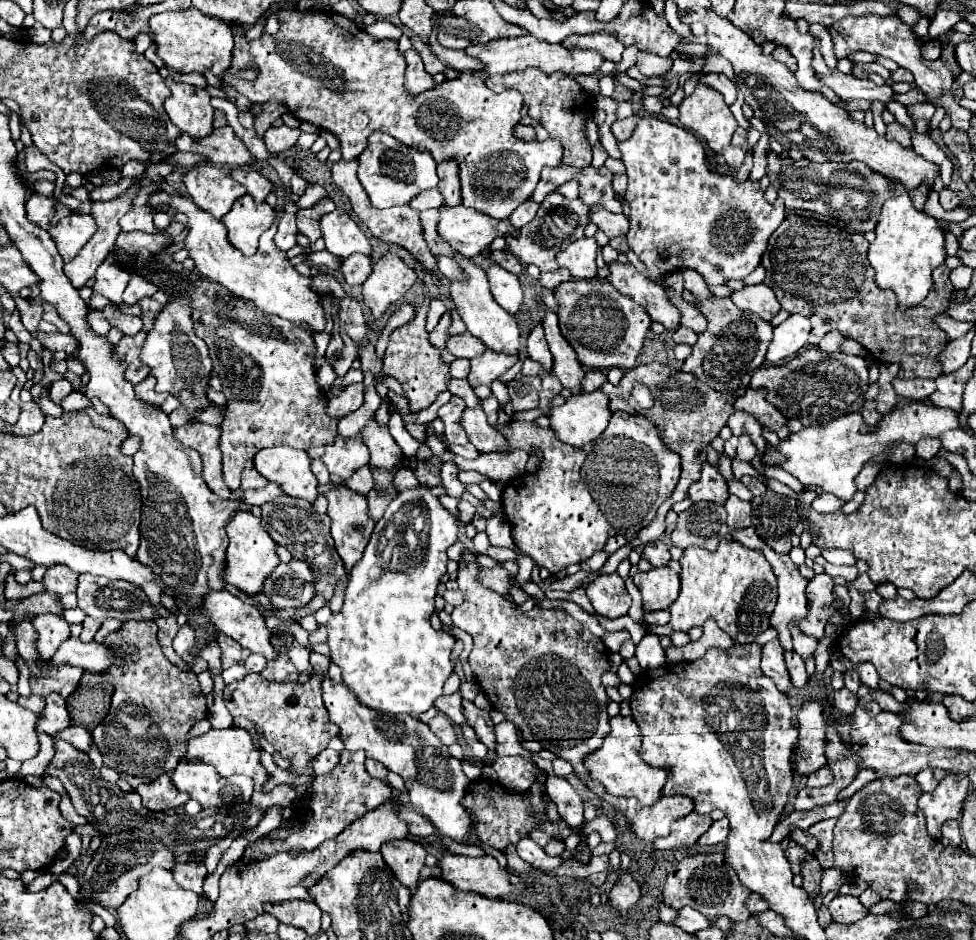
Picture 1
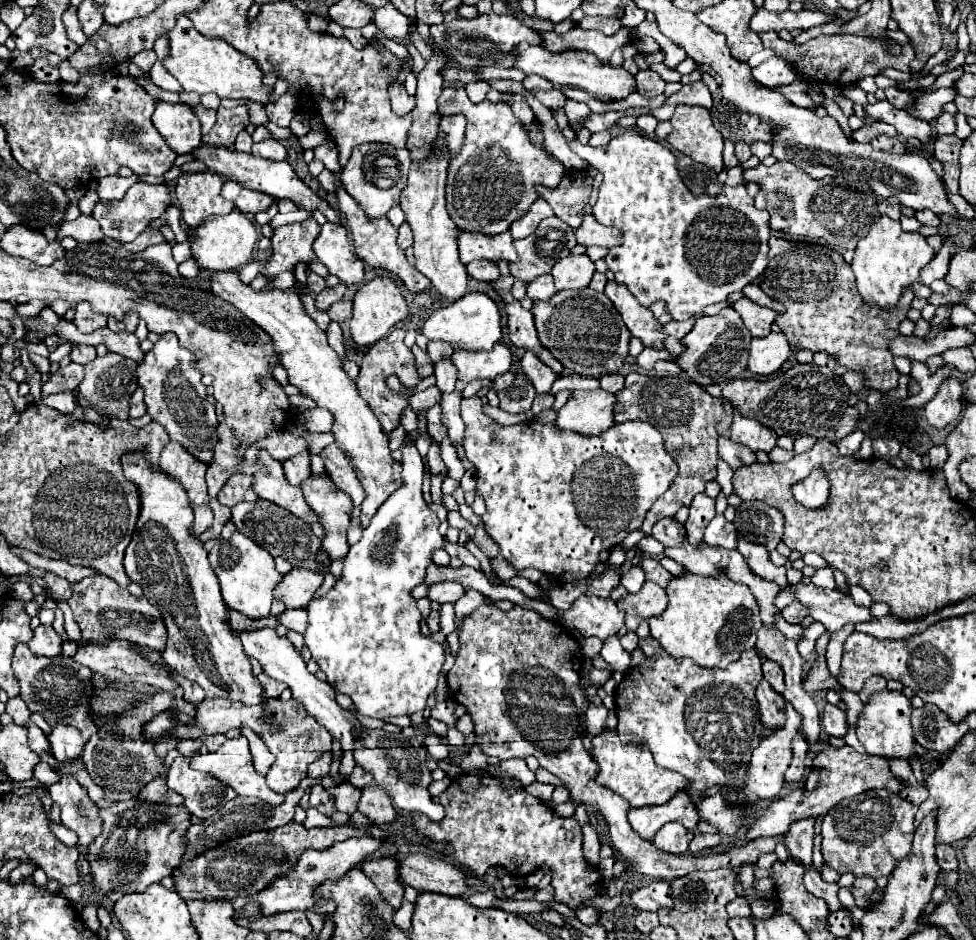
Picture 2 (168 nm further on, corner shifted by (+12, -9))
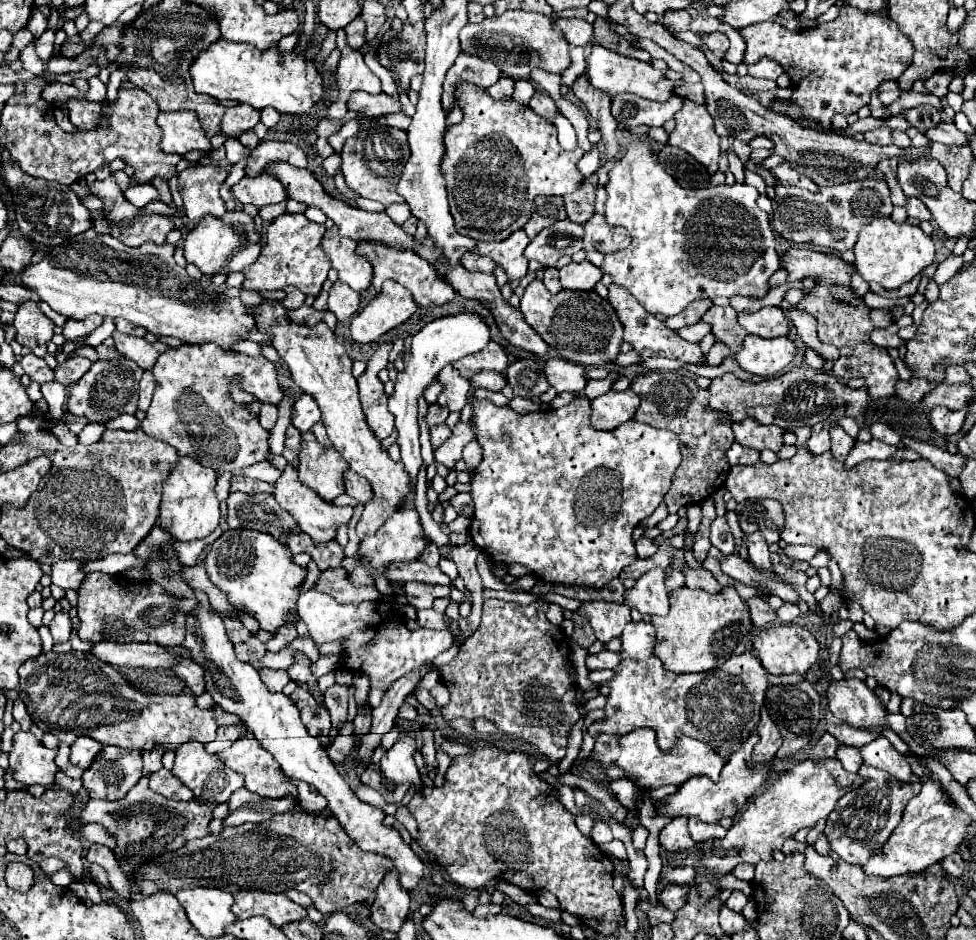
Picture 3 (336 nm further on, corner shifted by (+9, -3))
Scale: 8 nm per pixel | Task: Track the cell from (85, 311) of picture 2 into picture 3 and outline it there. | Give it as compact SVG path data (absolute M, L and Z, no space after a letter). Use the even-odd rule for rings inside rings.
M87 316L83 320L67 320L63 326L63 336L67 340L83 340L87 334L91 334L97 326L101 326L103 316Z

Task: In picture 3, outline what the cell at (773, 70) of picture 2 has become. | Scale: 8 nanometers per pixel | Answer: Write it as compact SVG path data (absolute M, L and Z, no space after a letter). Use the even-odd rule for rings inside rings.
M761 58L759 62L749 66L749 74L755 78L767 78L767 80L777 80L783 74L783 66L771 58Z

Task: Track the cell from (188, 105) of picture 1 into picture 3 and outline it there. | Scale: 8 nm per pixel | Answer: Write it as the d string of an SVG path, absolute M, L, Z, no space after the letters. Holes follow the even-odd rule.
M189 110L161 112L157 124L163 130L161 148L165 152L177 152L183 156L189 150L205 150L205 152L211 150L209 138L205 136L205 130L201 128L195 112Z

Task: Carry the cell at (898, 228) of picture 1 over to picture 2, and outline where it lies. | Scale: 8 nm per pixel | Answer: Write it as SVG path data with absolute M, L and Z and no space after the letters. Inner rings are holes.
M882 216L870 232L858 242L852 260L852 272L856 276L856 288L860 296L876 306L896 306L902 288L918 282L920 270L934 258L934 250L928 246L926 238L918 232L904 232L900 222Z

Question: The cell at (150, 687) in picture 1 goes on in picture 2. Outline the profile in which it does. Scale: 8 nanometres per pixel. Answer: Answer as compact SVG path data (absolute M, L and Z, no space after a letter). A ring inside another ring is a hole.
M156 692L146 698L146 702L136 704L130 708L124 716L106 722L98 734L90 738L86 744L82 762L86 764L88 774L92 780L104 790L104 798L110 802L120 802L120 800L130 800L136 798L138 792L154 778L164 778L168 768L164 768L162 760L154 754L154 742L146 742L142 736L144 722L154 718L158 712L164 710L174 710L176 718L180 722L188 722L194 714L194 704L188 704L184 698L174 696L172 692Z

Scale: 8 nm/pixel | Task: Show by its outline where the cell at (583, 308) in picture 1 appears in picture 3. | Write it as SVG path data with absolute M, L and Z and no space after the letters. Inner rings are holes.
M533 280L521 298L519 310L527 324L559 352L567 362L581 366L605 366L615 362L623 344L623 324L607 298L601 298L595 290L561 290L551 294L541 280Z

